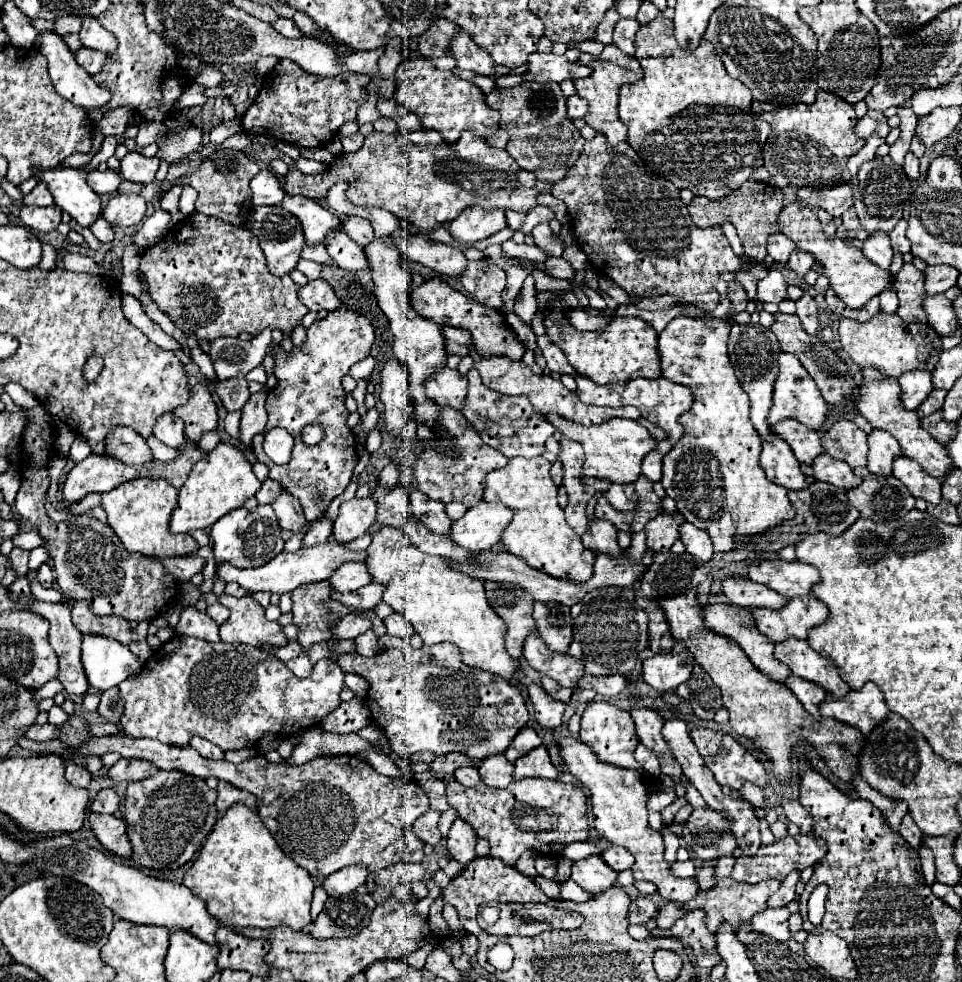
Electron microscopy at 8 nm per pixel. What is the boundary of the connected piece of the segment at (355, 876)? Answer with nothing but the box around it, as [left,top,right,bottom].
[321,865,367,897]

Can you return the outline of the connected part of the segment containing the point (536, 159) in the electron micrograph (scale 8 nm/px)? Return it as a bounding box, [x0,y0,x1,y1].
[485,81,585,183]

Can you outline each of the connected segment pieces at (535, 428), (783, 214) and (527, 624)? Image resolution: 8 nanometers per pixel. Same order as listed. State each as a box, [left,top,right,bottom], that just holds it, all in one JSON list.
[[463,367,555,457],[779,201,891,309],[487,583,535,659]]

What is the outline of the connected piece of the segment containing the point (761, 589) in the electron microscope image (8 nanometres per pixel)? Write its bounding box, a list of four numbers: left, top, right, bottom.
[723,575,787,609]

